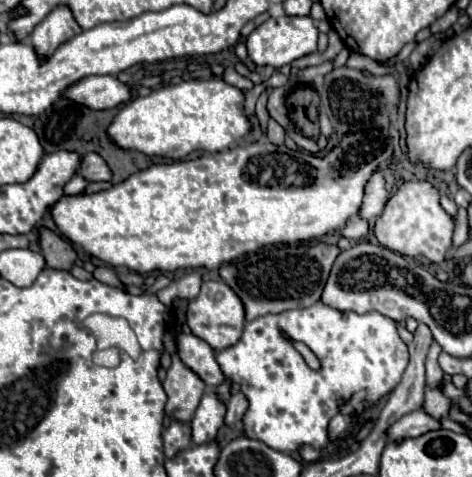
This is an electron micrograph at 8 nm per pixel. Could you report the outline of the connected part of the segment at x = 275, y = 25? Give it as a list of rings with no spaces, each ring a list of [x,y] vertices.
[[[270,17],[266,23],[262,23],[260,27],[256,27],[246,41],[248,47],[248,55],[250,59],[264,67],[264,65],[272,65],[274,69],[280,69],[300,57],[306,57],[310,53],[316,51],[316,43],[318,43],[318,29],[314,27],[312,17]]]

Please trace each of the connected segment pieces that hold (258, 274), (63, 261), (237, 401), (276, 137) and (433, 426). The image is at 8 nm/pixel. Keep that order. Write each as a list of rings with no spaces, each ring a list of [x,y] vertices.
[[[324,241],[266,247],[234,263],[222,265],[220,275],[242,299],[246,307],[246,321],[252,321],[266,313],[282,313],[286,309],[310,307],[318,303],[324,291],[324,283],[328,281],[332,263],[338,255],[338,245],[326,245]]]
[[[40,229],[40,247],[46,259],[46,265],[52,269],[68,271],[76,261],[76,251],[68,241],[52,233],[50,229]]]
[[[242,391],[232,393],[232,397],[230,397],[230,401],[228,401],[226,425],[228,425],[228,427],[232,427],[236,421],[240,421],[246,409],[248,409],[248,399],[244,399],[244,393],[242,393]]]
[[[268,121],[268,139],[274,145],[282,145],[284,143],[284,129],[278,125],[278,121]]]
[[[424,409],[412,411],[404,415],[404,419],[398,419],[390,429],[388,429],[388,439],[390,441],[402,441],[408,437],[420,437],[428,431],[442,429],[438,419],[432,419]]]

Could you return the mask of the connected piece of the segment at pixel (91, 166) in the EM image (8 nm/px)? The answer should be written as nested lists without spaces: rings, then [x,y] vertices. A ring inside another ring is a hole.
[[[86,153],[82,157],[80,167],[78,167],[78,175],[82,175],[90,183],[94,183],[94,181],[110,181],[110,177],[112,177],[108,165],[96,153]]]

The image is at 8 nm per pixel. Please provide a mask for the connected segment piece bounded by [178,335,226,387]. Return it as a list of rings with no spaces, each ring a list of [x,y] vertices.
[[[180,335],[178,337],[178,357],[186,367],[190,367],[206,385],[222,385],[224,373],[216,363],[216,351],[204,343],[204,339],[196,335]]]

